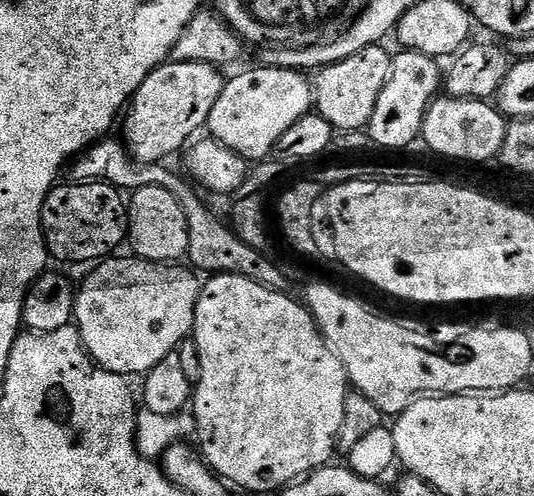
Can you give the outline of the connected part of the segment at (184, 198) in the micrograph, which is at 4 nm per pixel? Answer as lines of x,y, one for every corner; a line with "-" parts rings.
107,138
100,140
98,143
92,145
91,148
86,149
81,156
77,157
69,165
68,176
69,179
75,184
111,184
113,188
119,190
137,190
139,188
147,188
148,186
160,186
160,190
168,190
168,194
172,194
172,198
176,198
176,202
180,202
180,210
184,210
184,222
188,222
188,250
185,254
185,259
190,260
189,267
197,270
199,273
206,272
205,274
213,274
222,276
226,272
228,274
236,274
244,278
252,278
252,282
260,282
265,288
271,288
277,292
289,293
291,291
290,284
286,281
286,276
273,264
270,260
265,260
265,255
254,249
244,242
231,227
222,225
222,220
218,216
213,216
212,213
206,209
204,201
198,197
199,189
185,175
177,176
172,169
166,168
165,163
161,164
139,164
138,161
130,157
130,152
126,149
125,143
118,138

